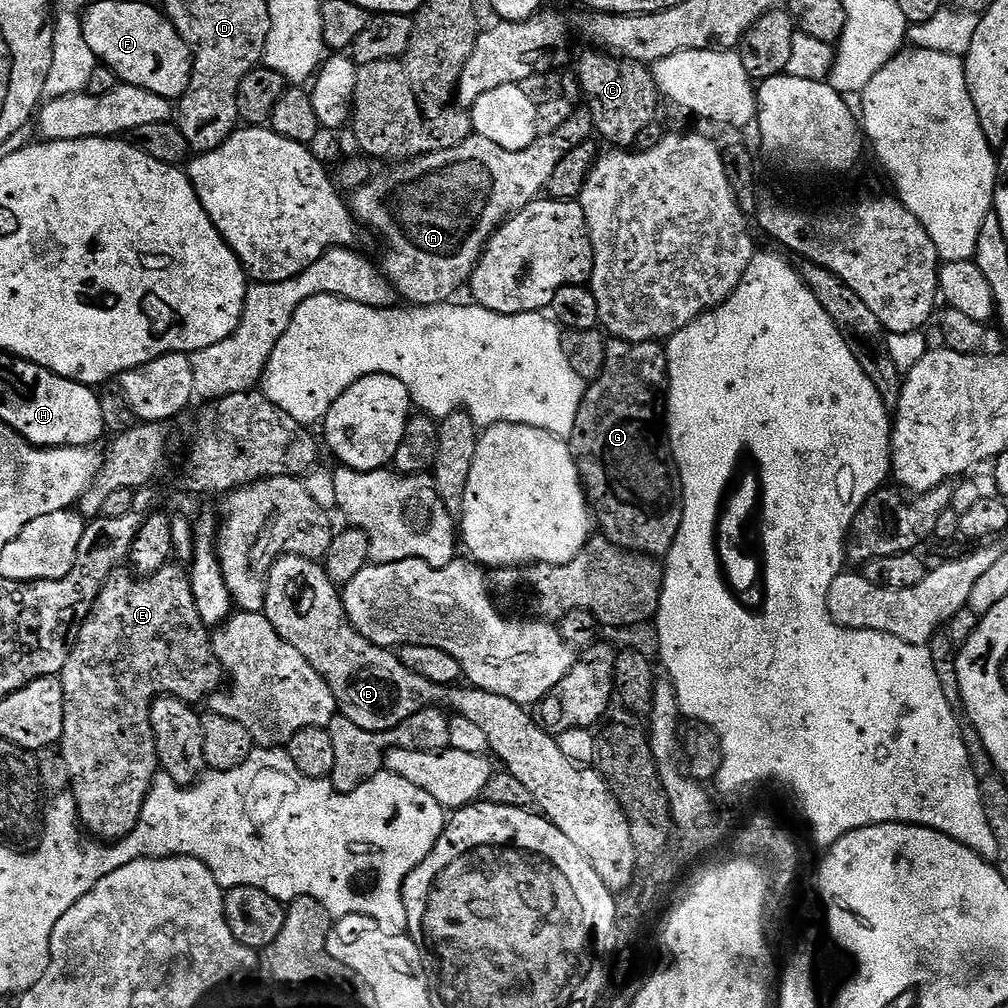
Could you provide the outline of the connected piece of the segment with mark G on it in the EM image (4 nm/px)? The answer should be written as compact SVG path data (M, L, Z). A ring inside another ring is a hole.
M609 339L608 349L606 350L606 362L602 366L602 374L598 374L598 378L591 381L583 389L580 405L578 406L578 418L574 418L574 430L572 431L572 435L567 437L566 440L568 449L572 451L572 457L580 471L580 481L584 484L584 495L588 497L589 505L596 511L594 516L595 523L597 525L608 523L606 539L611 544L615 544L616 547L624 549L625 552L635 552L649 558L667 557L670 546L676 541L676 535L684 517L684 491L680 489L680 474L676 471L676 466L672 458L672 450L668 447L666 424L661 419L666 412L667 391L668 354L663 343L647 340L641 344L629 344L627 340Z

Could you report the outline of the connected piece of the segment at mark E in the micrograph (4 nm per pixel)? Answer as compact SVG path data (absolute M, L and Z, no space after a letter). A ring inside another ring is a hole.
M167 566L158 570L153 576L137 578L131 571L117 570L113 572L110 579L104 584L104 589L98 594L82 630L72 647L70 658L66 658L66 666L60 671L58 677L62 690L64 691L64 730L58 745L60 752L70 770L71 782L70 791L75 798L75 802L80 801L80 788L152 788L153 779L159 775L160 767L157 758L155 736L148 736L152 729L150 714L152 713L152 703L161 696L173 696L183 700L185 704L193 706L199 705L199 700L207 701L209 697L217 691L220 679L225 679L226 673L220 665L220 659L216 656L212 648L212 638L209 625L202 622L198 614L198 606L194 602L192 593L192 582L187 571L180 568Z

